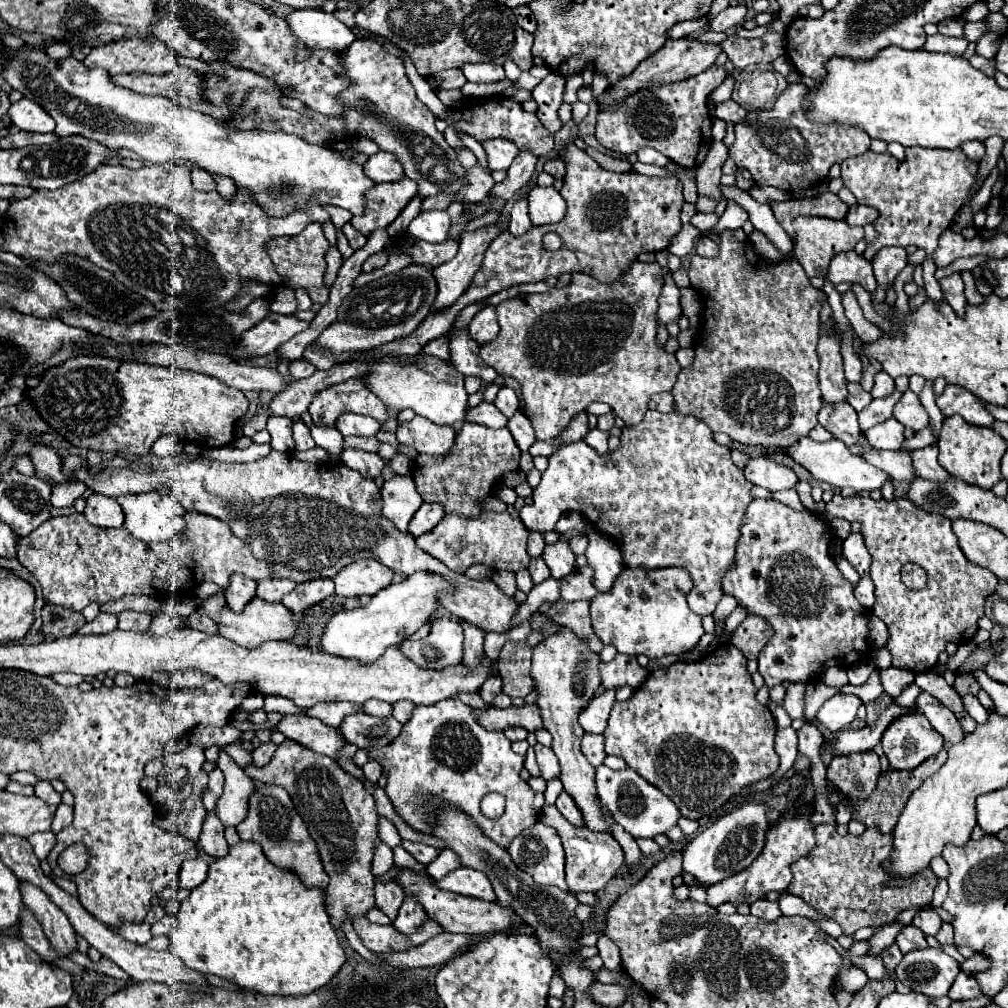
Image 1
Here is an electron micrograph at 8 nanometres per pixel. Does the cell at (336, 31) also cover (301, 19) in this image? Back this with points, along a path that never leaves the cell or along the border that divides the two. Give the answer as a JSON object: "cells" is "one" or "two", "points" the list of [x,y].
{"cells":"one","points":[[320,27]]}

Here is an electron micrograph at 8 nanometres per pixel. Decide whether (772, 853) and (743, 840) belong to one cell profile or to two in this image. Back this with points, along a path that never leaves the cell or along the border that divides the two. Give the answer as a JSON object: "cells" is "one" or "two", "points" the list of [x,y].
{"cells":"two","points":[[729,877],[749,869],[755,858],[761,854],[765,847],[765,834],[767,834],[767,830],[770,830],[770,825]]}

